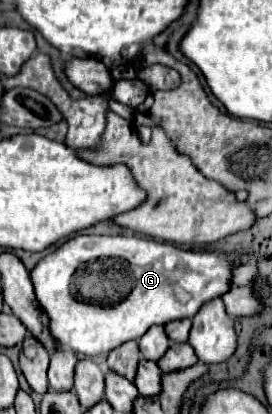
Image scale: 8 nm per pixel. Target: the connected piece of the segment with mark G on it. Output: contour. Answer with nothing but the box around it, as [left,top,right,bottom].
[30,235,240,357]

